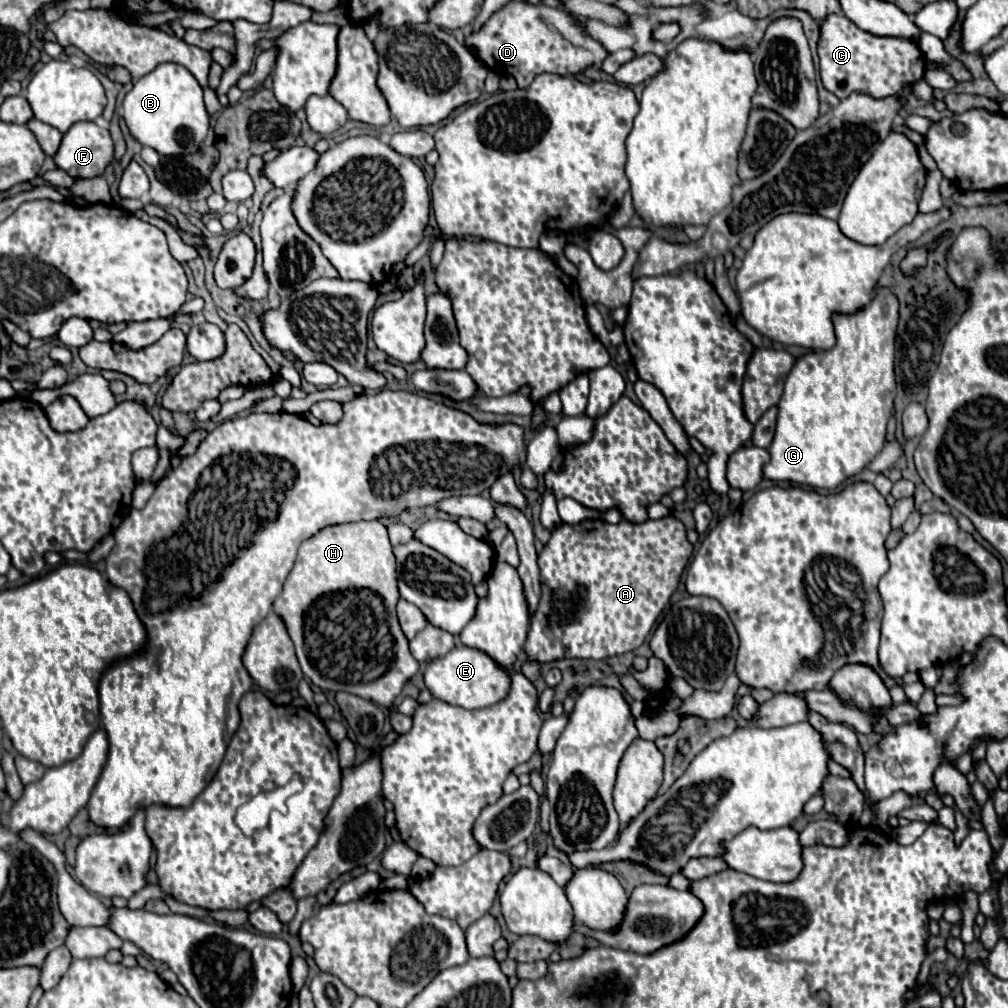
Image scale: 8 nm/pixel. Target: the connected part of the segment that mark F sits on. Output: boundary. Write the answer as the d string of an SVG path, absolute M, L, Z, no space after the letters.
M76 122L62 136L60 148L54 154L54 164L70 174L72 178L94 178L104 172L104 168L112 162L112 138L110 132L98 128L94 122Z

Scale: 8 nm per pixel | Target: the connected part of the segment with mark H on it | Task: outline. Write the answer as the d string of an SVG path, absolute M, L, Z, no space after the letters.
M360 520L326 526L300 544L296 564L284 582L282 594L274 600L272 610L282 618L294 642L304 676L318 688L332 692L344 690L372 700L374 704L390 706L406 680L420 670L420 664L412 658L408 640L396 620L398 598L396 560L392 544L388 542L386 526L380 520Z

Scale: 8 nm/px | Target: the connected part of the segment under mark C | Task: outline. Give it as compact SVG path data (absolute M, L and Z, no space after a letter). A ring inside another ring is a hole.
M828 14L820 28L818 40L820 80L826 90L838 98L848 98L854 92L872 98L888 98L900 94L906 86L918 82L926 72L926 58L918 44L908 38L874 36L860 30L844 14Z

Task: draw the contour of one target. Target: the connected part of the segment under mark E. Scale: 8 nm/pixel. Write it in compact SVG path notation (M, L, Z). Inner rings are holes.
M456 646L444 658L436 658L424 672L424 682L434 698L462 708L486 708L502 702L510 692L510 672L482 650Z

